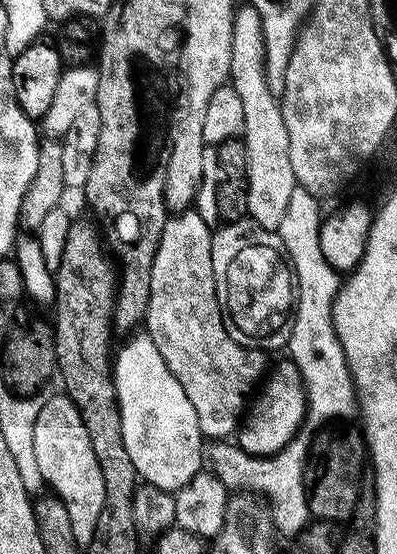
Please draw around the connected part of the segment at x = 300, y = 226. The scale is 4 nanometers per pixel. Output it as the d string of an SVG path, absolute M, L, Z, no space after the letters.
M296 186L291 193L291 201L287 201L287 213L283 213L283 221L277 226L277 236L283 241L285 253L289 257L293 268L295 280L295 290L297 292L297 302L293 313L293 328L291 337L287 344L288 358L293 360L293 364L299 369L301 374L301 384L305 387L305 419L301 423L301 428L297 430L295 436L286 447L281 451L276 451L274 455L247 455L236 453L237 455L221 455L220 446L213 445L207 451L207 463L211 466L212 474L217 476L218 481L226 489L244 489L249 493L256 493L263 497L270 511L273 512L273 525L278 536L289 535L296 537L304 527L309 526L311 516L307 497L305 496L305 463L309 459L309 450L313 444L313 436L322 430L332 419L349 419L358 414L359 404L357 402L357 390L353 387L353 378L349 372L349 366L343 353L343 345L339 345L339 337L335 333L333 324L333 306L337 297L337 291L343 282L342 276L327 263L326 257L320 248L320 227L323 220L321 213L322 200L316 195L307 193L307 189Z

